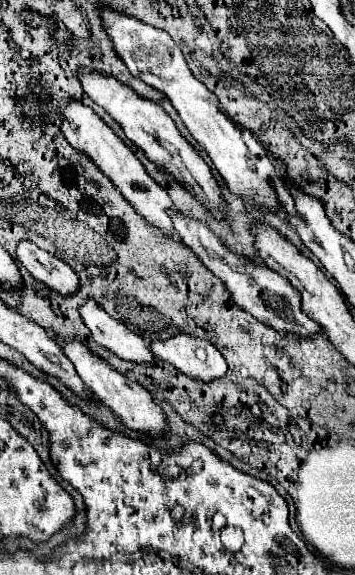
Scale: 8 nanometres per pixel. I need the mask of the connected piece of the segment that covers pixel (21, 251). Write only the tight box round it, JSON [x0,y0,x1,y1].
[16,240,78,296]

